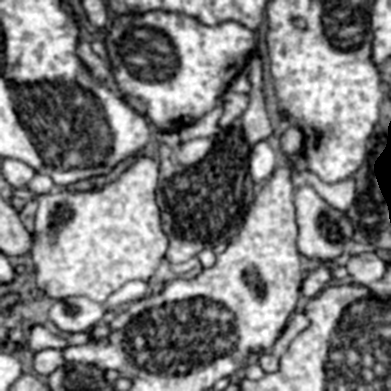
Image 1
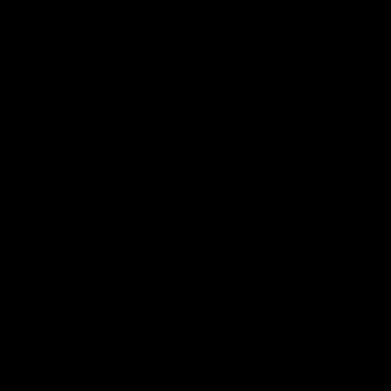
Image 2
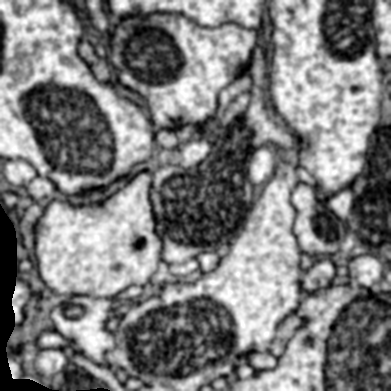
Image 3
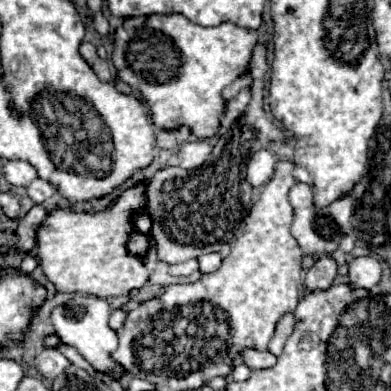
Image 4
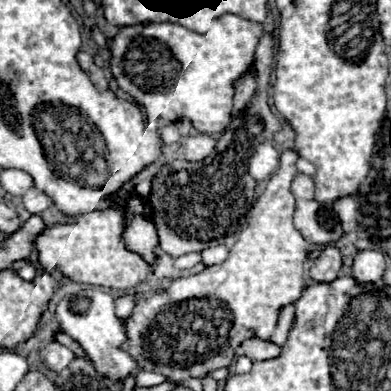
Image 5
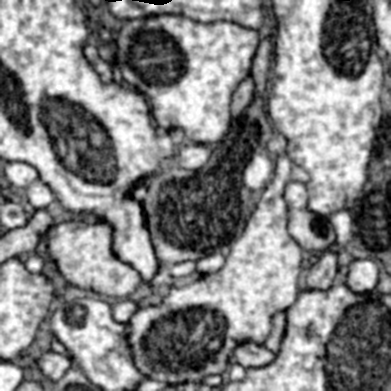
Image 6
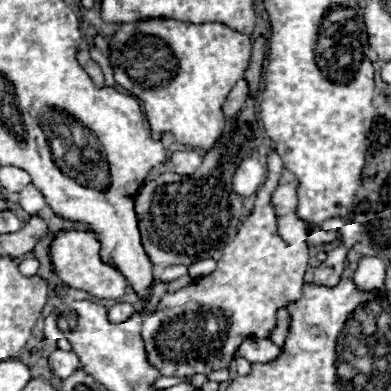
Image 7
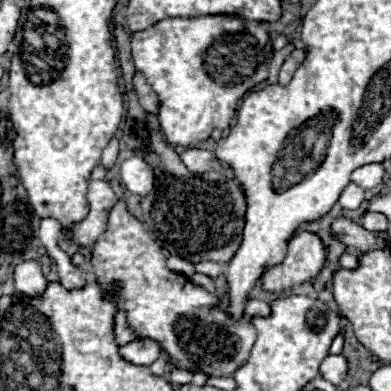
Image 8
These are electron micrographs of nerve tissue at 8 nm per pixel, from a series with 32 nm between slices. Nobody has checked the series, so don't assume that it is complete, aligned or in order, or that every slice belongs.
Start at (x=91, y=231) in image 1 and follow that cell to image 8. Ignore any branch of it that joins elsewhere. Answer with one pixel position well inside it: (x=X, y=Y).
(x=306, y=255)

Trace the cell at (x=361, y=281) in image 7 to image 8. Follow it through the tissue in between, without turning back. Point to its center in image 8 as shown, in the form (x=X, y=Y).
(x=28, y=280)

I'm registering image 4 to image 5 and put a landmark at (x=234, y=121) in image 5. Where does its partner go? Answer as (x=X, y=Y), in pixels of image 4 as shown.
(x=230, y=129)

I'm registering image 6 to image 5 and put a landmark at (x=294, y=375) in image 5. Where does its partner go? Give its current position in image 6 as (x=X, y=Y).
(x=290, y=383)

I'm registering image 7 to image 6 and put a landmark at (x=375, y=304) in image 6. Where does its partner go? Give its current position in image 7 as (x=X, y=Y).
(x=383, y=301)

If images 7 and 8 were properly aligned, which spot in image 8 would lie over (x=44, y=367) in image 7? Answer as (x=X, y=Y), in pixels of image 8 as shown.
(x=354, y=370)

